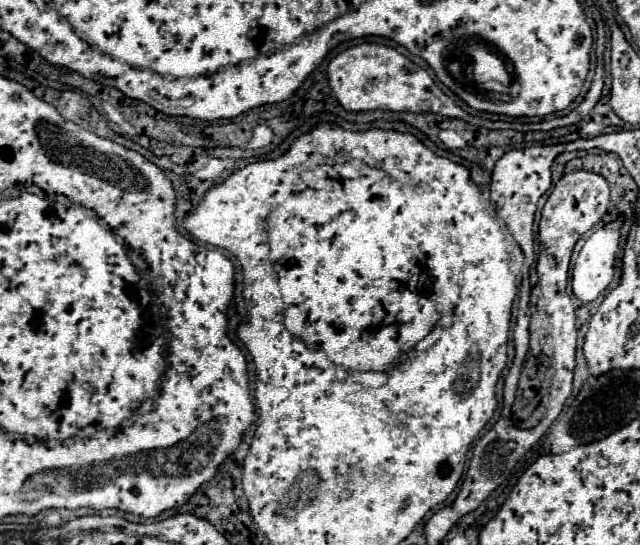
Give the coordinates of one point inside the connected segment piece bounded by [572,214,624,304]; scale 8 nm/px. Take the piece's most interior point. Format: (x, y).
(594, 269)

